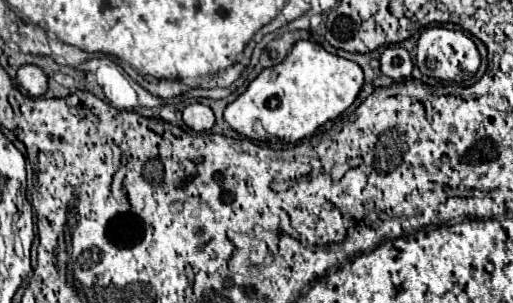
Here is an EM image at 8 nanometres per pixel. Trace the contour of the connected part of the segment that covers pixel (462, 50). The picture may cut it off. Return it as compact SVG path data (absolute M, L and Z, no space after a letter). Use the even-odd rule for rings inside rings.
M440 26L428 28L420 34L416 44L416 66L420 72L428 78L436 80L452 80L452 82L464 82L470 80L478 68L480 68L480 52L476 44L462 32L462 30L446 30Z

